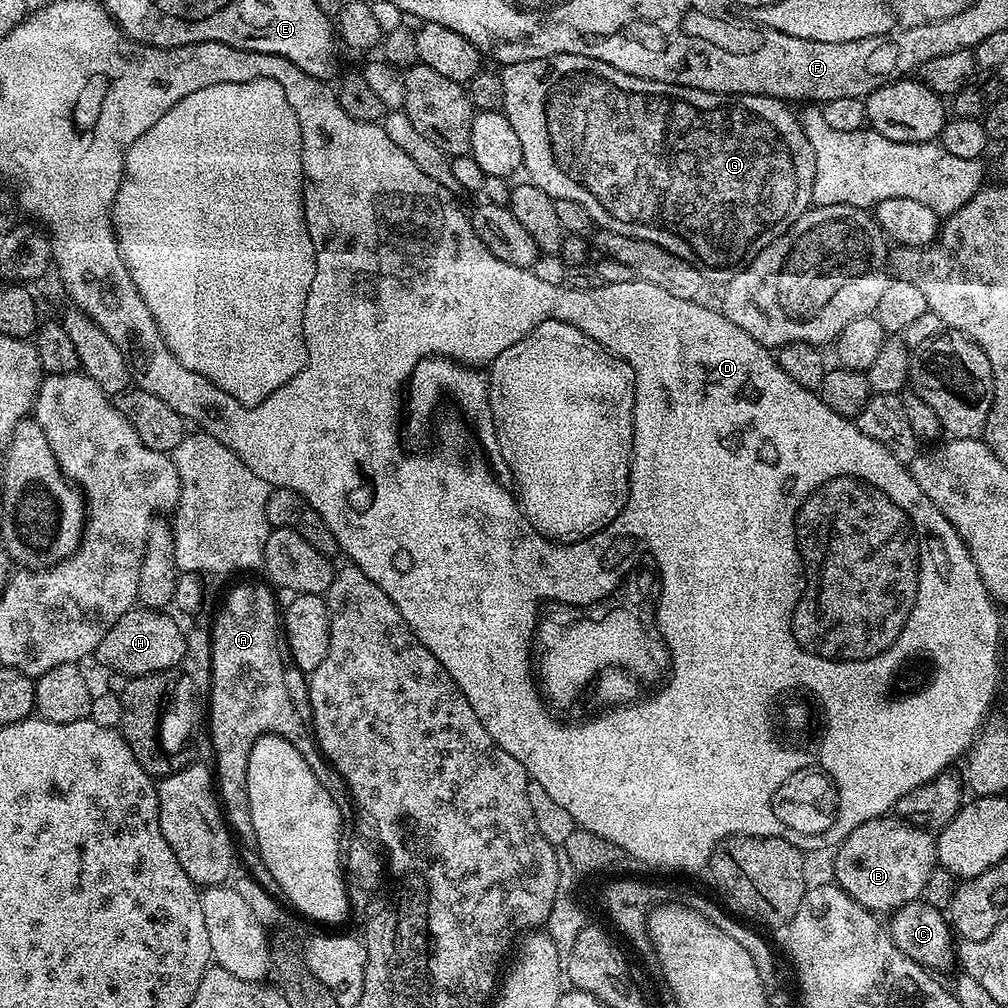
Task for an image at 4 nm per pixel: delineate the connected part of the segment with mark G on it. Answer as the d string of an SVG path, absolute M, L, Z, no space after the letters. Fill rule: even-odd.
M554 54L546 58L534 58L530 62L514 62L503 65L499 69L502 78L502 94L504 95L504 117L514 126L518 134L518 143L522 146L523 171L528 171L527 179L538 190L546 190L553 200L569 200L579 202L590 214L593 225L605 232L626 234L630 238L642 238L646 242L654 242L670 254L678 254L690 266L697 268L705 278L712 280L717 286L723 286L735 278L742 270L770 246L798 218L807 212L812 204L814 190L814 150L810 146L810 138L800 125L799 115L791 112L789 105L773 96L745 96L743 94L721 94L703 92L697 88L683 88L677 84L667 84L657 80L647 80L643 74L635 76L622 70L614 70L606 62L598 62L594 58L586 58L582 54Z

